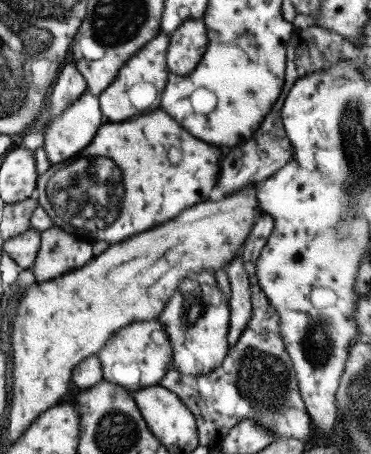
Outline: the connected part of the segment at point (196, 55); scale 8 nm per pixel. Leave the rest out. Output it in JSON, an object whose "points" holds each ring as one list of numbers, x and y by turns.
{"points":[[185,20,171,32,165,63,172,74,185,76,199,64,207,43,207,28,201,20]]}

